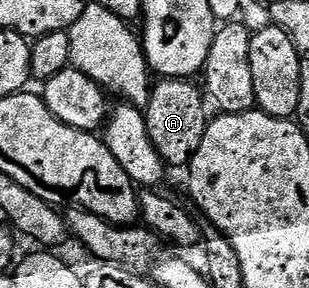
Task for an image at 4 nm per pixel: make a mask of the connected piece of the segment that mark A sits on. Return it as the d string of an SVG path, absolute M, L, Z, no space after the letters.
M163 78L158 82L153 84L150 100L144 109L148 137L167 168L185 168L200 149L200 141L204 141L208 122L206 103L202 100L204 91L190 79Z

